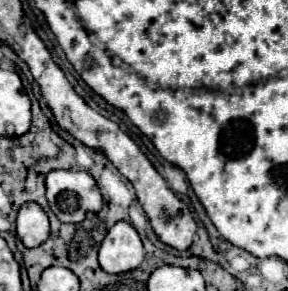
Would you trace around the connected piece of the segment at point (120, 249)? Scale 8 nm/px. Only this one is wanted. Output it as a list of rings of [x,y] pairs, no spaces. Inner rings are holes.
[[[128,222],[114,224],[98,250],[100,268],[108,274],[130,272],[144,260],[144,246],[138,232]]]

